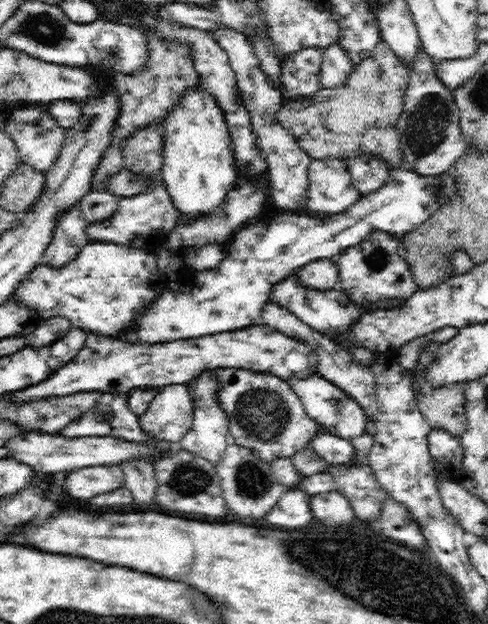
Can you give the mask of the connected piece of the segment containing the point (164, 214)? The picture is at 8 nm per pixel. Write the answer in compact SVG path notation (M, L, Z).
M158 180L152 181L146 191L132 197L122 197L113 216L102 222L90 223L86 234L91 242L119 244L126 247L134 247L152 251L156 247L164 245L171 230L176 226L181 216L179 208L168 195L166 183Z

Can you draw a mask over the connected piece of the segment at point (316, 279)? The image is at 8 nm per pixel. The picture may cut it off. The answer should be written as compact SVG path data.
M323 258L309 262L297 271L297 281L302 288L330 290L338 287L339 269L336 259Z

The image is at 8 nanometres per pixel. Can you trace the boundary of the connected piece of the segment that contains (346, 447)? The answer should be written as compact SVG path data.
M320 433L308 447L314 449L327 463L346 464L355 459L355 450L351 441L335 434Z

